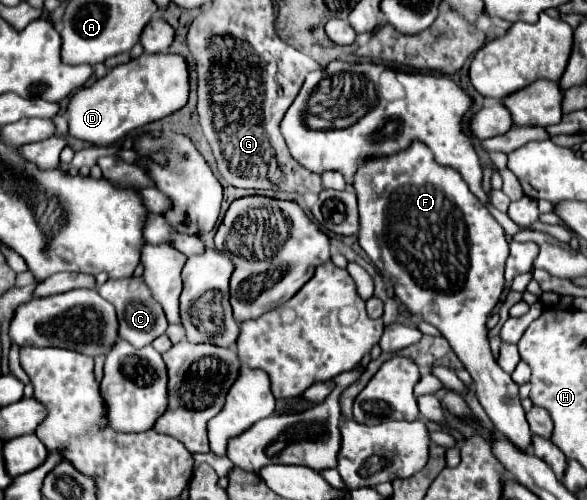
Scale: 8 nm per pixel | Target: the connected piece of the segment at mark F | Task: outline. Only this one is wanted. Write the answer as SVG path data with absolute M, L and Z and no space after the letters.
M422 142L412 144L408 150L390 158L366 160L354 176L354 190L358 194L360 208L360 232L358 242L366 256L380 270L382 278L392 284L396 298L420 320L436 326L450 342L464 368L474 380L474 392L494 424L494 430L502 434L518 450L530 450L532 432L526 422L526 414L520 406L518 384L506 374L494 360L488 346L486 320L490 310L496 306L504 290L504 262L508 256L508 242L502 226L488 212L462 180L458 170L440 166L430 148Z

